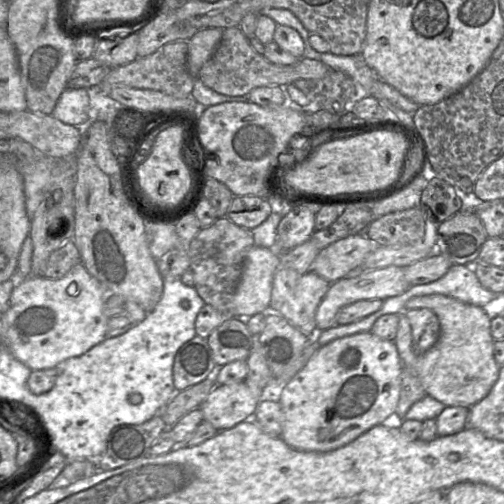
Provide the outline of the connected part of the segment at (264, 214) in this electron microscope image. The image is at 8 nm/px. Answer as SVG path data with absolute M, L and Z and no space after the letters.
M253 195L234 196L226 217L238 226L254 229L272 213L271 203Z

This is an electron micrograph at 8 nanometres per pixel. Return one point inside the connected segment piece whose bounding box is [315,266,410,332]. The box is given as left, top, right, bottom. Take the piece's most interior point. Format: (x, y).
(382, 283)

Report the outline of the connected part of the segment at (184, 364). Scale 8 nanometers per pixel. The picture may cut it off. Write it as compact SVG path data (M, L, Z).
M196 335L182 345L175 355L173 383L176 392L207 379L215 365L207 339Z

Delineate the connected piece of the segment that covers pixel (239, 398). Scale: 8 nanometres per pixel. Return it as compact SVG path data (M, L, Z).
M245 381L216 385L202 403L204 420L218 431L233 428L255 413L260 399L250 390Z

